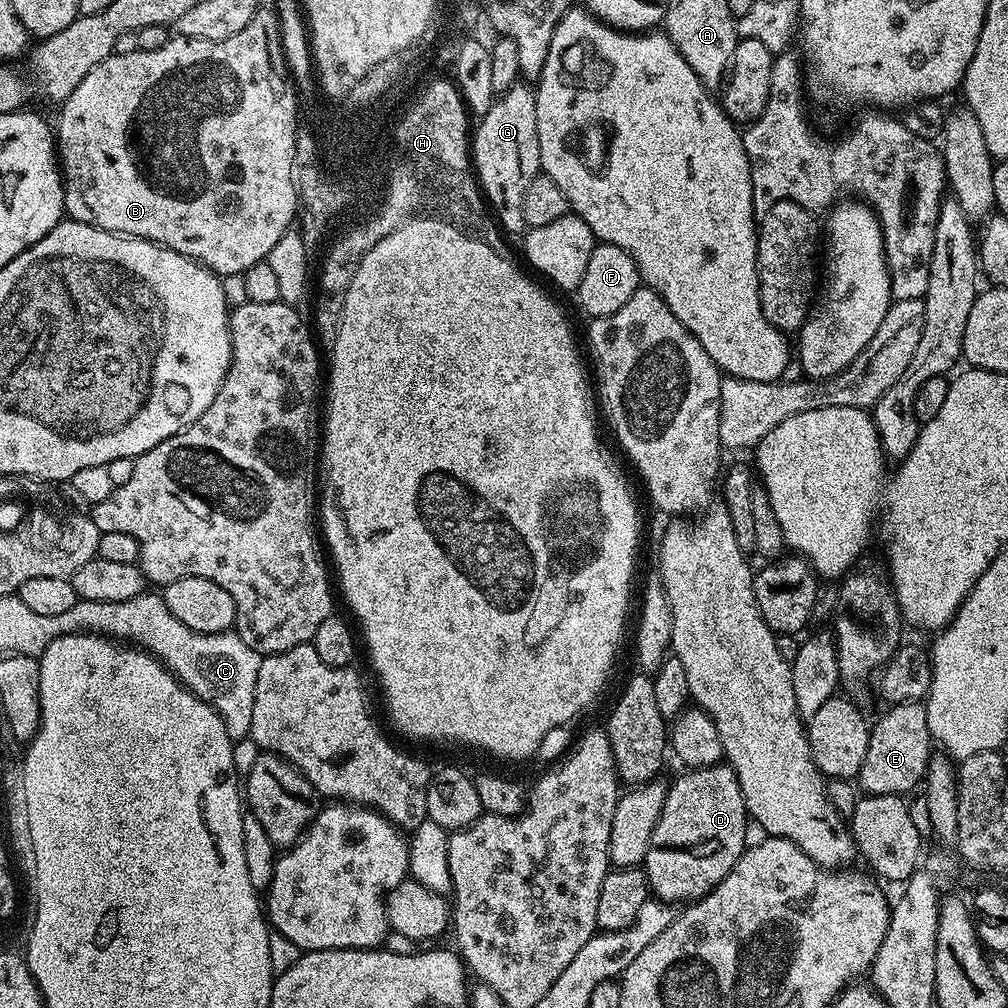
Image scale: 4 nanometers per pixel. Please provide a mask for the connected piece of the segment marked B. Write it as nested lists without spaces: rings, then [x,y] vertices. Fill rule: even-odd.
[[[257,11],[250,26],[246,26],[246,30],[238,30],[234,38],[203,40],[176,34],[168,39],[166,46],[158,50],[137,50],[130,54],[107,56],[98,62],[98,66],[94,66],[94,70],[90,70],[90,74],[86,74],[86,78],[82,78],[82,82],[78,82],[74,94],[62,101],[59,108],[60,121],[55,121],[54,139],[58,145],[58,163],[64,178],[64,210],[67,219],[107,232],[116,232],[119,236],[151,240],[163,248],[197,260],[221,278],[246,274],[250,266],[267,260],[279,240],[293,227],[296,220],[296,196],[290,180],[290,166],[298,137],[298,92],[293,81],[286,78],[280,24],[275,11]]]

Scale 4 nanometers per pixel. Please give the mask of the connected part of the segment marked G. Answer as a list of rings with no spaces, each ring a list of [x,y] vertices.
[[[517,82],[512,85],[510,91],[501,93],[487,114],[479,119],[479,124],[475,134],[473,131],[470,142],[470,156],[472,166],[479,181],[481,190],[495,212],[498,224],[505,233],[523,235],[527,229],[527,224],[523,216],[523,204],[528,190],[534,179],[541,173],[541,150],[539,149],[539,139],[537,130],[537,104],[535,91],[524,82]]]

